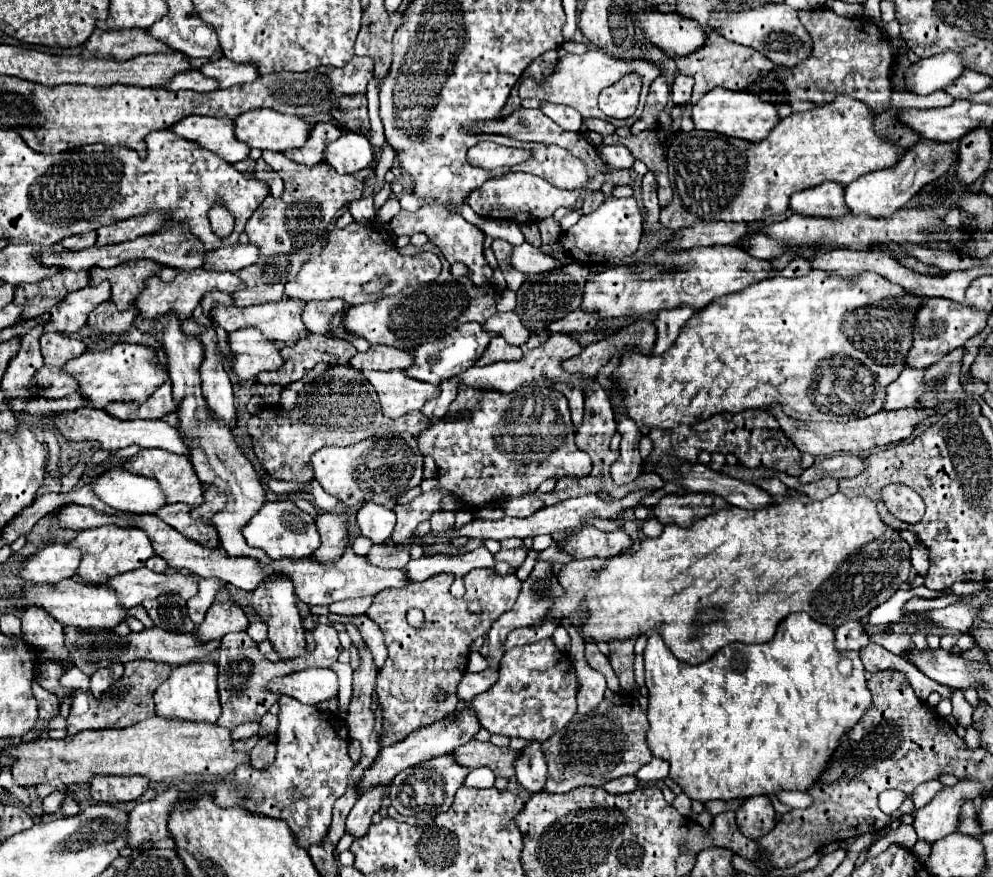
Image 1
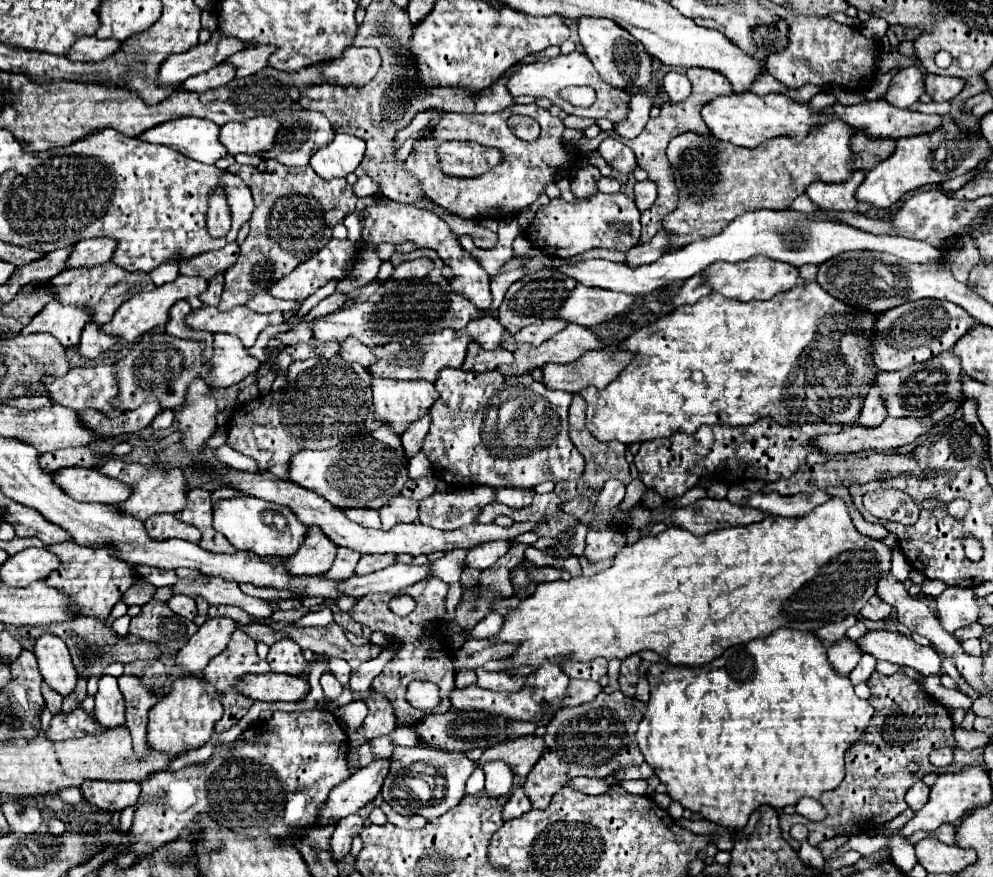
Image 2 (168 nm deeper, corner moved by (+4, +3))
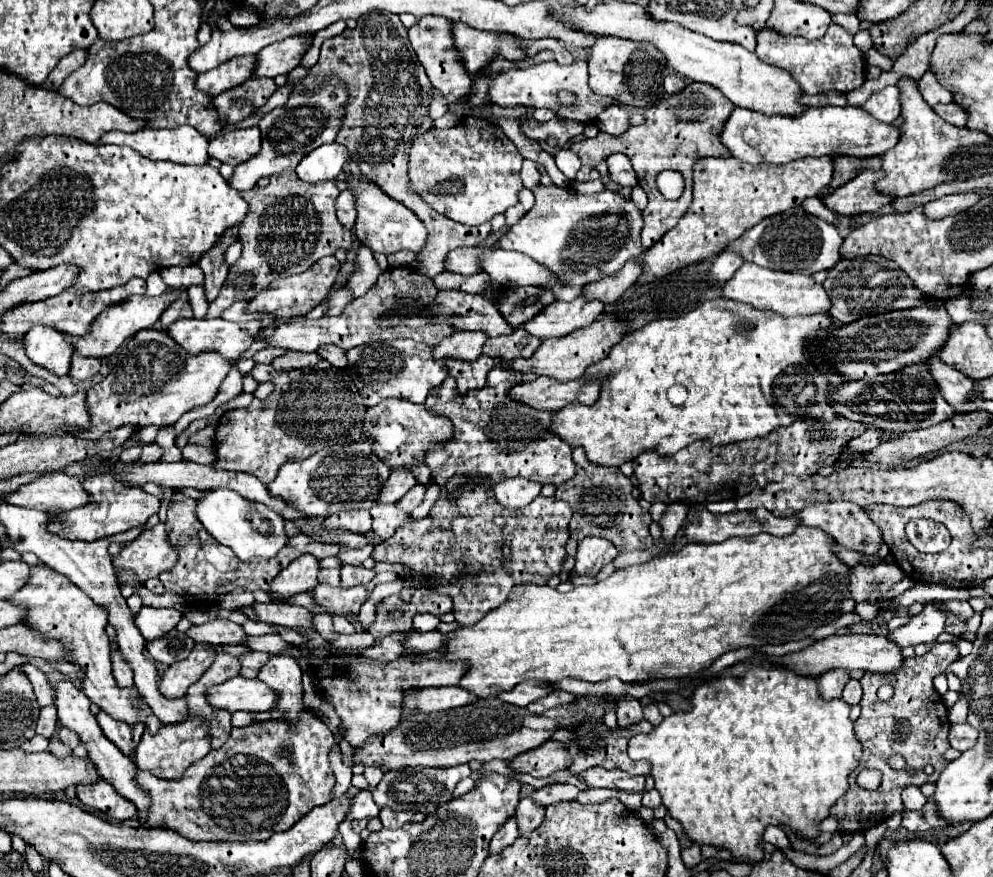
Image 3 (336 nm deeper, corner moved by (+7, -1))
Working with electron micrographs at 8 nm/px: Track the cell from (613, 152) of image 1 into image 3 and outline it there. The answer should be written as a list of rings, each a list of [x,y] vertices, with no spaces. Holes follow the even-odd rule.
[[[610,155],[606,159],[608,163],[608,171],[610,171],[610,177],[614,183],[618,183],[620,187],[634,187],[636,185],[636,173],[632,169],[632,163],[626,155]]]

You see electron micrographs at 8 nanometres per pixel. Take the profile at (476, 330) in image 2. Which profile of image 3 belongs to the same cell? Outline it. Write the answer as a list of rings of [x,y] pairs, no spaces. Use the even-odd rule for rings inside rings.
[[[456,331],[454,335],[442,339],[442,343],[434,347],[434,359],[474,361],[482,355],[486,339],[488,337],[480,331]]]

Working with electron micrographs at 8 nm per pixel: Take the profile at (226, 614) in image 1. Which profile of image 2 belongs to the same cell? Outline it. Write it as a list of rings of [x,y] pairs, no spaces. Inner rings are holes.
[[[209,617],[177,653],[177,663],[183,667],[183,673],[195,675],[203,671],[207,663],[227,647],[235,629],[237,623],[229,617]]]

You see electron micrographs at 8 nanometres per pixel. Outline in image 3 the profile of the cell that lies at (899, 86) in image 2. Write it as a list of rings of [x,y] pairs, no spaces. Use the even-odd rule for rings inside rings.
[[[896,85],[886,87],[878,93],[874,93],[864,105],[864,111],[874,115],[876,119],[882,119],[882,123],[894,123],[900,115],[900,89]]]

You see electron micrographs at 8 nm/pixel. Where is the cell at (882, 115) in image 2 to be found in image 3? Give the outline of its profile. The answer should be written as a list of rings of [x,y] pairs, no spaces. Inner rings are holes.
[[[736,107],[726,121],[720,137],[722,143],[730,149],[730,153],[744,163],[784,165],[804,157],[884,155],[884,151],[892,149],[898,143],[900,131],[888,123],[874,119],[862,107],[806,107],[806,111],[798,117],[768,117],[750,109]]]

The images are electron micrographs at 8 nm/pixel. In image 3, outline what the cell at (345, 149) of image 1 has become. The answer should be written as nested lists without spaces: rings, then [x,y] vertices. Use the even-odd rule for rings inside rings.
[[[340,143],[322,145],[310,151],[296,167],[296,173],[306,183],[318,183],[326,179],[336,179],[348,165],[350,153]]]

